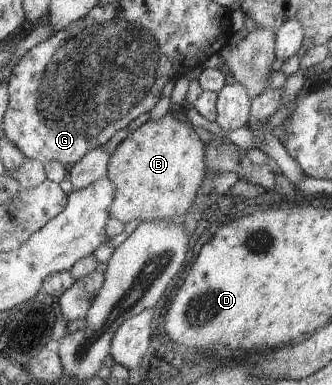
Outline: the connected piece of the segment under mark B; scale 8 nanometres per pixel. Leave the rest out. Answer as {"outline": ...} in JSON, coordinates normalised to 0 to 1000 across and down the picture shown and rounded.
{"outline":[[[506,294],[479,314],[446,312],[401,345],[389,343],[328,426],[322,457],[349,475],[334,566],[370,582],[398,569],[497,574],[560,553],[602,501],[617,460],[617,371],[605,371],[569,319],[545,319]]]}

